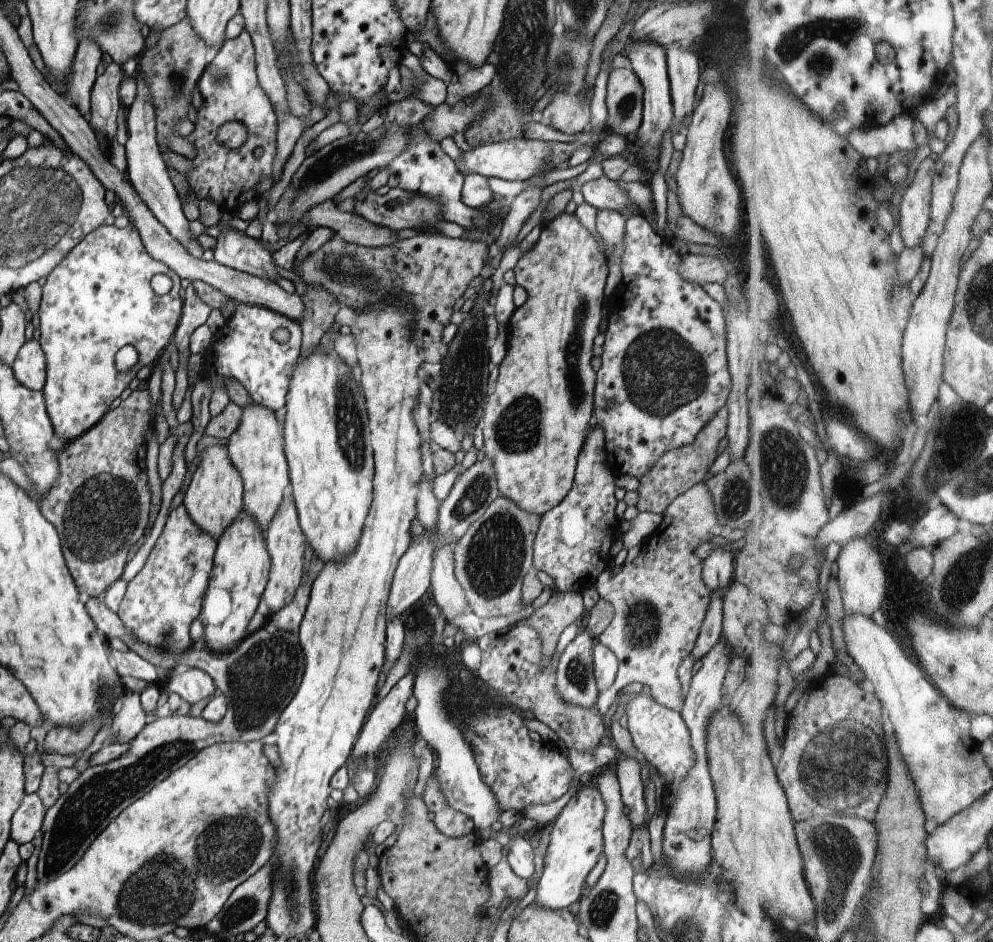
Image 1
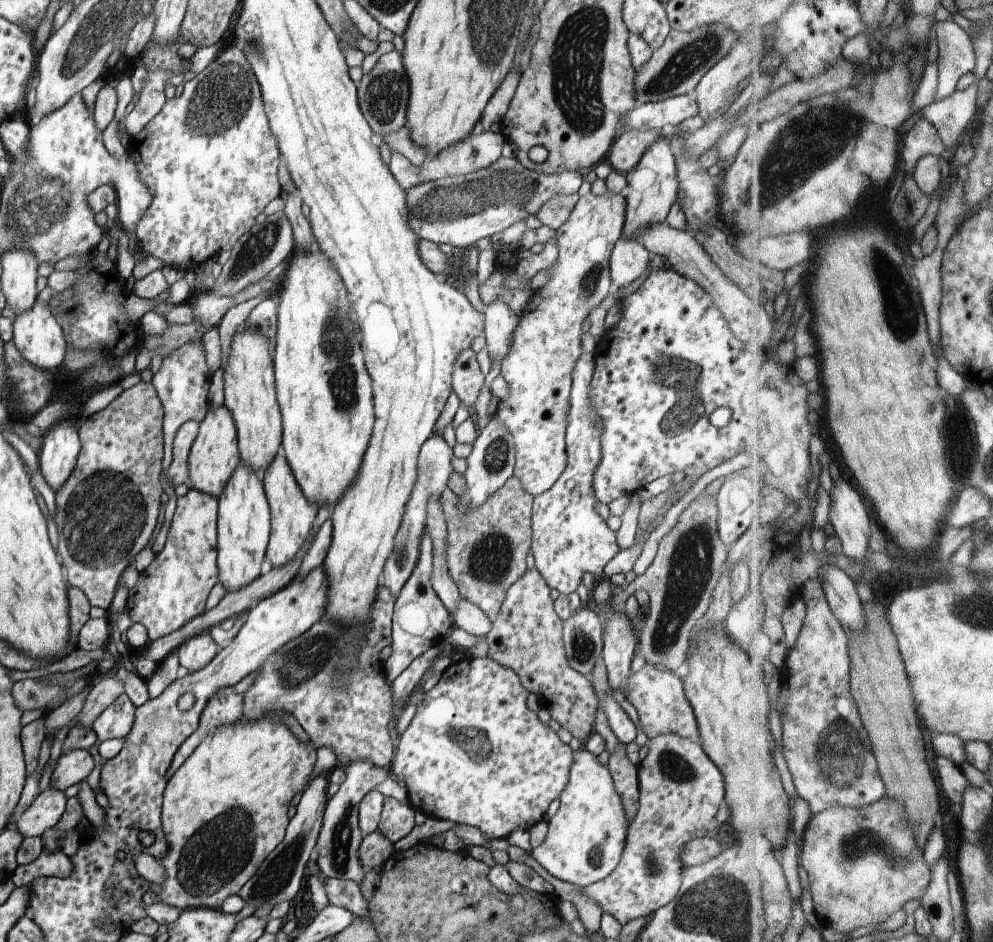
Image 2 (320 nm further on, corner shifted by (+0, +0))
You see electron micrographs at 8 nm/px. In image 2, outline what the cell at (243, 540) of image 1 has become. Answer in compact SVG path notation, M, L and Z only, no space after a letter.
M240 463L217 502L218 580L226 592L238 592L261 576L271 534L270 508L261 475Z

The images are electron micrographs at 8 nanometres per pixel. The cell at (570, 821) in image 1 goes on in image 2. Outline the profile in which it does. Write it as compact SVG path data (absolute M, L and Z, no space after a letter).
M584 745L574 751L569 782L559 800L558 811L547 822L548 834L532 856L560 881L586 887L604 880L620 863L629 826L626 826L626 812L614 790L608 765L600 764Z

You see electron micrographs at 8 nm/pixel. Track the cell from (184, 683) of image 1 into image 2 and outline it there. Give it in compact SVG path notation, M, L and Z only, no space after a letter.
M202 632L190 640L185 640L178 648L179 665L183 672L194 674L205 668L220 650L212 639L211 632Z

